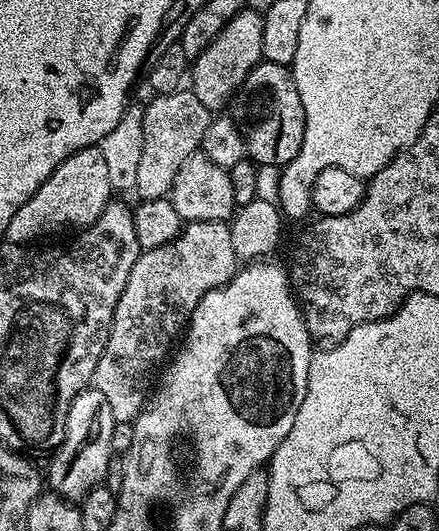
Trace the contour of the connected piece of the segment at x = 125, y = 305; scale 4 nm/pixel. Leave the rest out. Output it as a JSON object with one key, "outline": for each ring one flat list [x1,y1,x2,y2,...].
{"outline":[[228,222,185,223,179,234,171,241,167,241,167,245,159,245,159,249,142,251,141,256,135,261,135,269,131,269,131,277,127,277,127,289,123,289,123,297,119,297,119,305,115,305,111,333,107,337,107,345,95,365,93,374,92,386,99,393,103,393,103,397,107,397,107,405,111,405,115,422,132,423,137,414,145,408,147,396,151,391,149,378,153,375,153,366,166,362,171,348,188,327,195,305,199,305,201,298,211,289,222,287,227,281,231,281,231,277,237,274,238,270,239,260,231,245,231,229]]}

